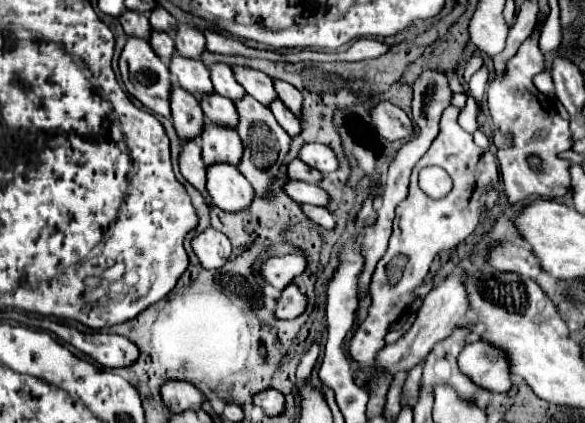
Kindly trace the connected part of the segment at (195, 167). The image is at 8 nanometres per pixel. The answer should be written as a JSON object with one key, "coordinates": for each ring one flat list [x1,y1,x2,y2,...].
{"coordinates":[[181,143,179,149,179,169,183,173,183,177,197,187,203,195,207,195,205,189,205,163,201,159,201,149,197,143]]}

